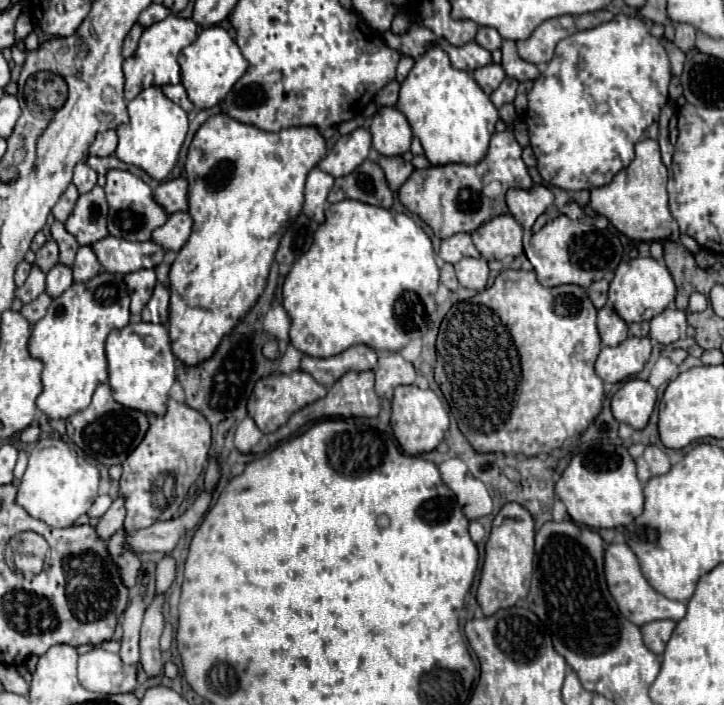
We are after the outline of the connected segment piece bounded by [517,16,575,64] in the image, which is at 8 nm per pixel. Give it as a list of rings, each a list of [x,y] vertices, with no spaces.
[[[557,16],[545,20],[527,40],[519,40],[519,56],[531,64],[545,64],[551,60],[553,50],[559,40],[575,32],[573,16]]]

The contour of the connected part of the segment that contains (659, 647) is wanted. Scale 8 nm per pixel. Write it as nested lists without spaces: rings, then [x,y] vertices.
[[[655,620],[655,622],[641,626],[647,648],[653,650],[657,656],[661,656],[665,652],[665,646],[667,646],[675,626],[677,626],[677,622],[673,622],[673,620]]]

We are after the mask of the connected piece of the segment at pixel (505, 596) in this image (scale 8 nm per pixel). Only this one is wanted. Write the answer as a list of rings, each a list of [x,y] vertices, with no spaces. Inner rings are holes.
[[[509,502],[493,520],[491,536],[487,540],[487,554],[483,562],[481,582],[477,588],[477,602],[485,616],[493,616],[499,610],[515,606],[519,600],[527,598],[533,574],[533,538],[535,522],[533,516],[515,502]]]

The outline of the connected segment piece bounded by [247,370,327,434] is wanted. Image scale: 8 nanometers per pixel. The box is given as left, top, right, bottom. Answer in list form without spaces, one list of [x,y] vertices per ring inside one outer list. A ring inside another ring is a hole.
[[[295,370],[291,374],[269,374],[265,378],[261,378],[255,388],[253,388],[253,394],[247,402],[247,412],[249,416],[255,420],[255,424],[259,426],[259,430],[263,434],[271,434],[275,432],[279,426],[283,426],[287,420],[289,420],[289,414],[301,410],[303,406],[323,398],[327,394],[327,388],[317,384],[311,374],[303,372],[303,370]]]

